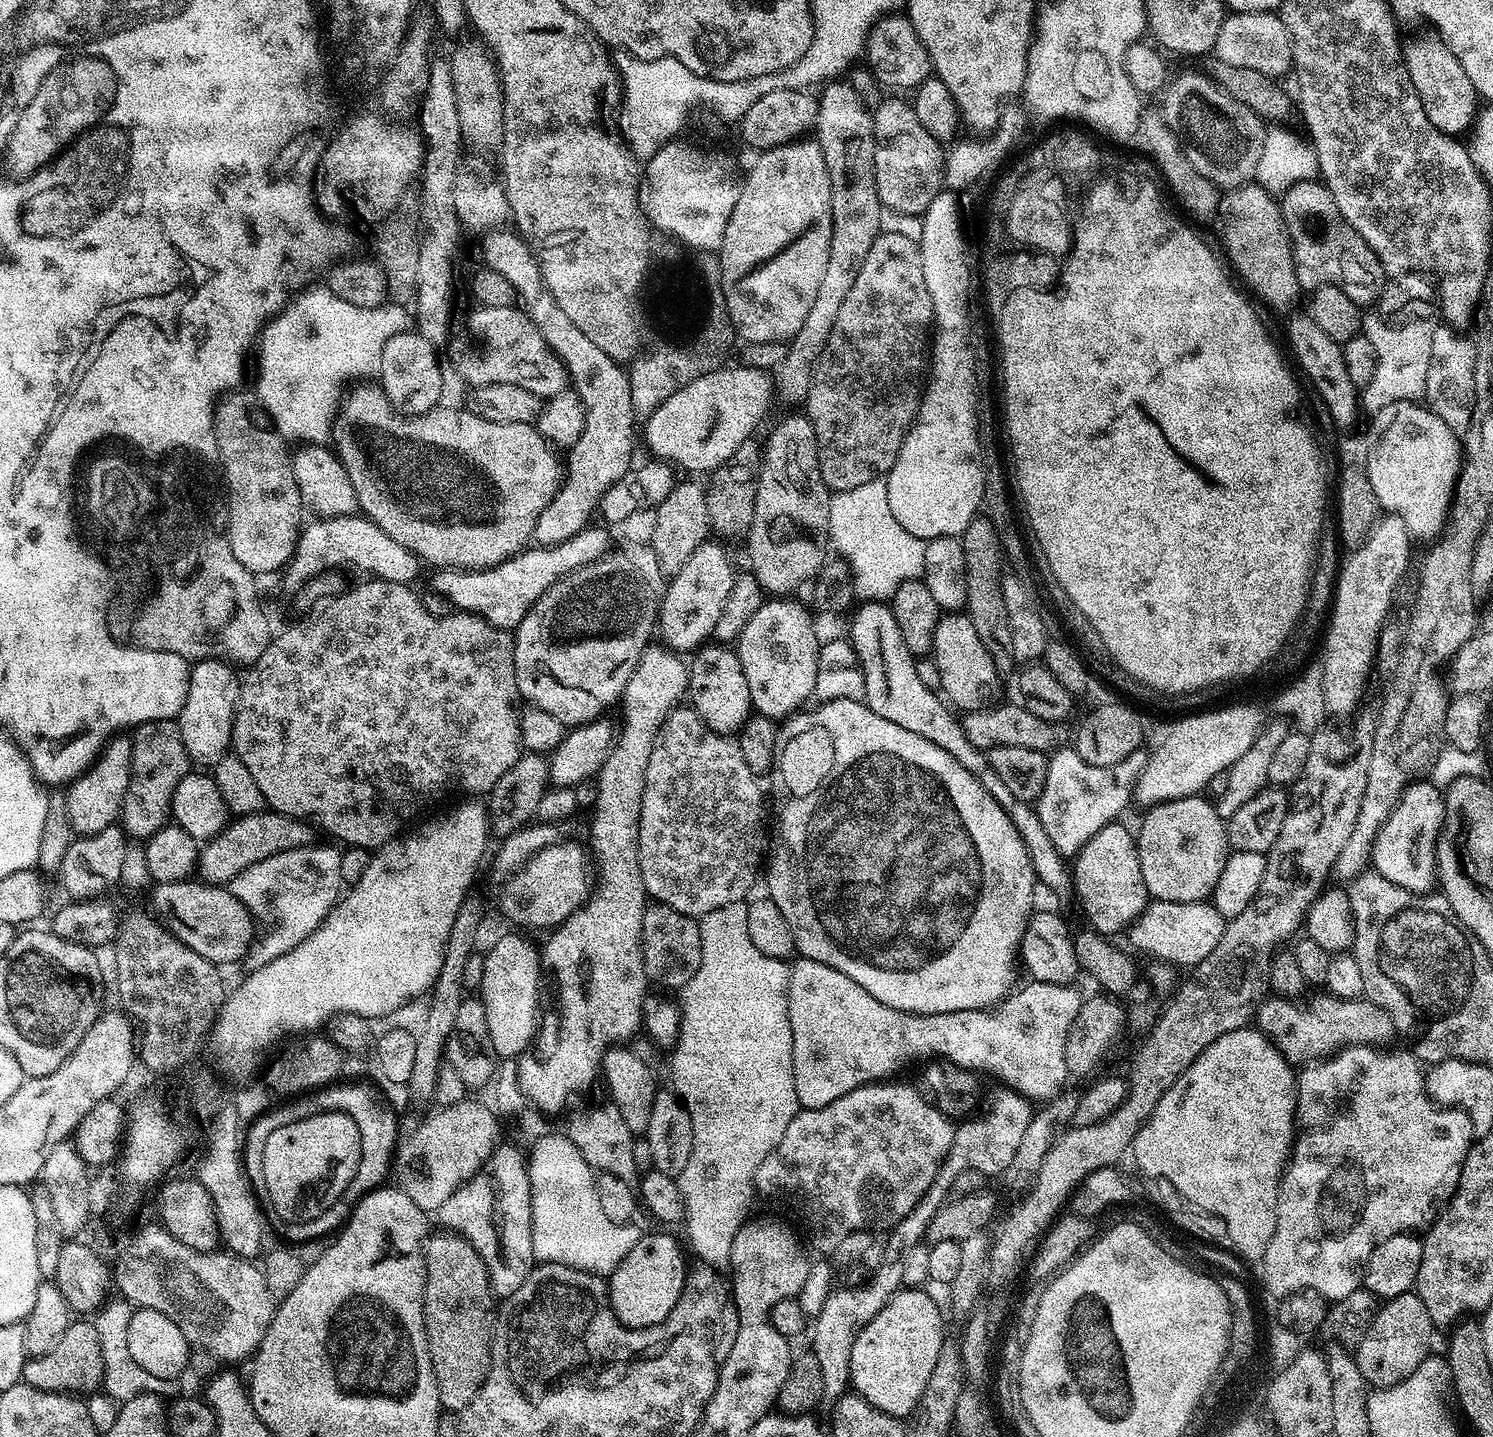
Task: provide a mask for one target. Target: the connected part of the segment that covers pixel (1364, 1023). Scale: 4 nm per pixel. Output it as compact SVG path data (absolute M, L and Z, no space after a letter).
M1321 994L1309 1004L1283 998L1268 998L1260 1006L1258 1028L1293 1066L1307 1066L1353 1046L1383 1049L1398 1033L1390 1014L1382 1006L1374 1006L1367 998L1339 1000L1337 996Z

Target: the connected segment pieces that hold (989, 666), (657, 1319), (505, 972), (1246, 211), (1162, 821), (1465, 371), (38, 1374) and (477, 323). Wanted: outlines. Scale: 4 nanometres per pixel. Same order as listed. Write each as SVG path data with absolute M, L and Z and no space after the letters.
M941 615L934 630L934 646L930 659L938 666L938 674L942 677L940 692L953 709L961 713L977 712L993 707L1001 699L999 696L1002 674L994 666L994 658L986 650L986 646L982 646L982 638L978 638L974 622L970 622L968 615Z
M645 1231L607 1277L608 1297L614 1314L628 1328L649 1328L662 1323L682 1294L685 1275L684 1252L679 1242L664 1232Z
M508 930L505 936L497 935L490 947L483 953L484 969L482 970L482 982L478 989L478 998L486 1012L486 1026L490 1030L490 1042L494 1042L494 1050L497 1057L519 1057L519 1052L528 1048L532 1035L536 1032L536 999L540 996L540 964L542 956L536 948L527 940L527 935L516 930Z
M1255 182L1225 191L1220 198L1219 224L1224 248L1236 267L1235 275L1240 275L1274 311L1291 313L1302 289L1294 266L1290 234L1277 197Z
M1203 795L1187 796L1186 798L1178 798L1177 800L1167 800L1161 804L1153 804L1147 809L1148 812L1140 820L1140 832L1135 833L1136 849L1138 850L1138 858L1142 862L1142 882L1146 882L1146 890L1149 897L1153 901L1161 900L1162 902L1190 902L1198 904L1207 901L1212 895L1214 886L1218 882L1218 878L1222 874L1222 866L1226 866L1230 849L1228 847L1228 826L1225 817L1218 814L1215 803L1211 799L1205 798Z
M1445 324L1435 325L1432 332L1432 341L1429 365L1426 377L1424 394L1425 405L1432 412L1438 414L1452 432L1462 434L1473 420L1473 410L1476 405L1476 373L1477 350L1475 343L1466 339L1455 329Z
M80 1318L73 1322L66 1330L66 1334L62 1334L58 1346L50 1350L50 1354L33 1356L24 1364L23 1383L38 1390L65 1394L96 1394L101 1391L103 1382L102 1342L93 1321L88 1318Z
M480 306L476 309L477 312L472 312L468 316L468 336L472 339L472 345L464 356L464 376L469 380L472 388L490 386L490 382L510 382L510 386L523 386L532 394L547 398L569 387L568 369L565 367L564 360L544 340L527 311L519 312L519 307L516 306L511 308Z

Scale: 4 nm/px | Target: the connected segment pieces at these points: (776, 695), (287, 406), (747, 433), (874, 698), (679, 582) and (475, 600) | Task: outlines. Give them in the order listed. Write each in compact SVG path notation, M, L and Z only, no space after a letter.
M796 598L765 599L759 610L741 630L740 637L734 644L736 657L742 662L742 674L746 674L746 686L750 686L753 709L759 715L769 716L777 722L801 711L807 705L804 703L813 699L814 678L818 674L816 663L821 641L816 640L816 628L812 625L813 613L792 599Z
M320 286L320 288L313 287L311 290L305 290L295 297L295 300L275 319L266 324L262 330L262 339L258 344L258 352L262 356L262 364L260 366L260 378L254 385L254 391L260 397L261 404L268 412L271 423L274 425L275 431L279 432L284 437L285 441L293 442L292 440L304 440L300 442L307 442L312 446L324 446L329 443L328 435L333 435L334 425L338 420L338 413L342 408L342 398L340 402L340 395L344 392L344 387L347 386L351 380L362 380L358 382L368 382L371 378L379 377L380 367L382 366L382 352L386 350L386 342L390 338L394 338L394 334L399 332L407 332L413 327L414 316L411 311L408 312L404 308L398 308L394 304L385 305L382 308L363 308L362 306L354 306L354 302L346 302L342 298L338 298L334 293L328 291L327 287Z
M723 366L715 372L694 378L654 410L646 420L648 448L653 457L678 466L681 464L690 472L711 474L718 466L722 466L722 462L726 462L726 458L730 458L730 454L734 454L734 450L738 450L738 446L742 446L742 442L753 439L752 431L763 422L768 407L774 404L774 380L765 369L735 367Z
M866 602L860 607L852 620L850 643L864 671L866 694L863 703L874 710L874 714L886 718L886 722L894 722L894 726L902 726L902 730L910 730L910 734L918 734L934 742L934 746L942 746L946 754L953 756L962 766L966 766L966 770L970 770L970 774L977 776L980 785L1000 803L1002 810L1006 810L1010 822L1014 822L1030 854L1037 881L1043 887L1045 884L1056 896L1064 896L1067 892L1069 895L1073 891L1069 861L1046 834L1037 809L1010 794L1002 778L994 774L987 755L966 738L957 717L952 717L953 709L937 693L926 690L926 685L918 679L914 670L916 660L912 652L906 650L906 642L902 642L902 630L898 630L898 622L894 622L891 607L884 602Z
M705 542L686 558L686 566L667 581L668 589L658 600L658 636L677 654L699 649L715 630L715 622L722 612L730 593L734 569L719 543Z
M589 526L581 530L574 538L566 542L547 546L528 546L517 556L511 556L493 568L479 570L440 570L435 573L431 584L435 591L450 598L453 609L461 612L473 612L483 616L496 628L515 630L526 618L526 614L563 576L577 572L582 566L600 560L609 555L612 540L608 537L609 529Z

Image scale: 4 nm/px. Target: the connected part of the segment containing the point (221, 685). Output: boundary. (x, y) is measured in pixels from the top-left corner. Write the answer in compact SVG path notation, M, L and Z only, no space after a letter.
M197 661L189 673L186 702L178 717L179 732L193 763L214 766L229 753L236 705L240 699L239 675L225 661Z

